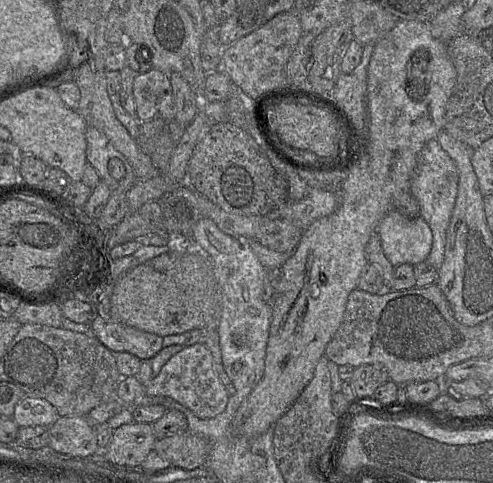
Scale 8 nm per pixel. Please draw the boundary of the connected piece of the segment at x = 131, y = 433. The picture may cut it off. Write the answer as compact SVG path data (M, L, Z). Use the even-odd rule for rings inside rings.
M133 421L114 429L109 444L101 451L114 465L139 467L154 449L156 440L152 424Z

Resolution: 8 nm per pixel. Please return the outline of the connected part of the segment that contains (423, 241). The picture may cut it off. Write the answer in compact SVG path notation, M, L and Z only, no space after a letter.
M390 210L379 222L377 232L383 252L394 267L425 261L431 251L432 232L420 216L409 218Z

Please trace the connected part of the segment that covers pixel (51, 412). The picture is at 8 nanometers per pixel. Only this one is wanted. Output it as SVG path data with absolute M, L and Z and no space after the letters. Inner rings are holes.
M25 396L15 405L12 419L19 427L50 427L58 417L56 408L45 399Z

